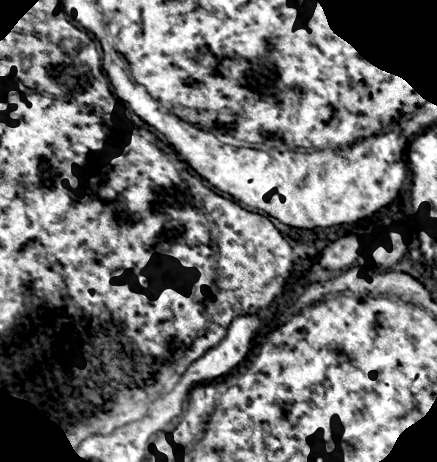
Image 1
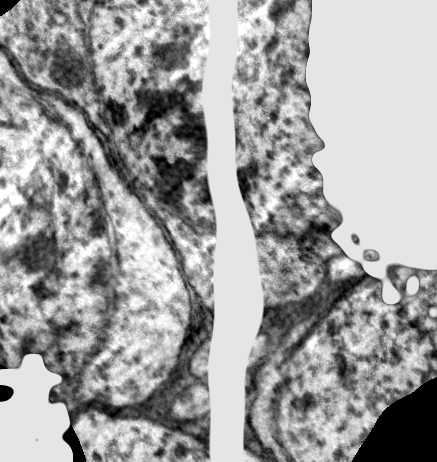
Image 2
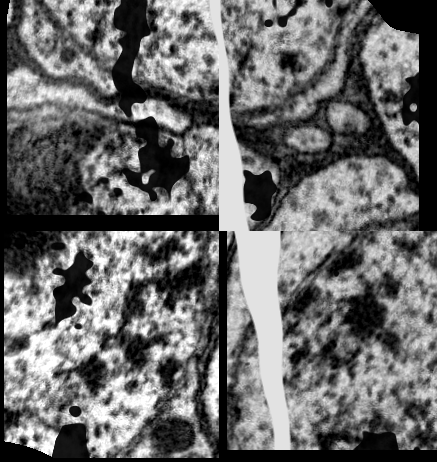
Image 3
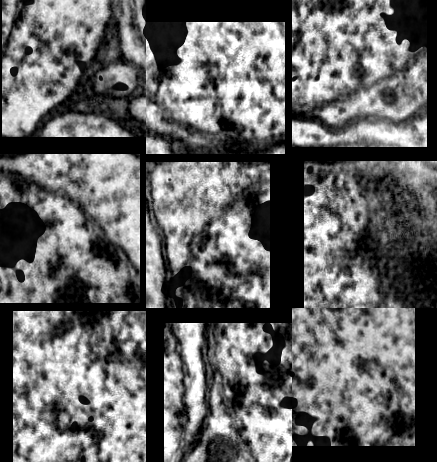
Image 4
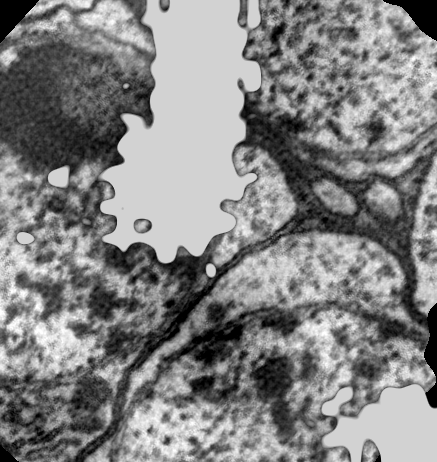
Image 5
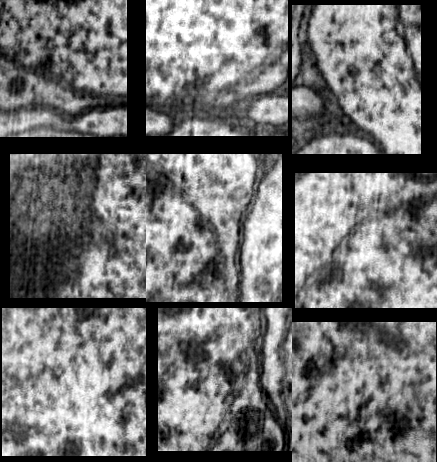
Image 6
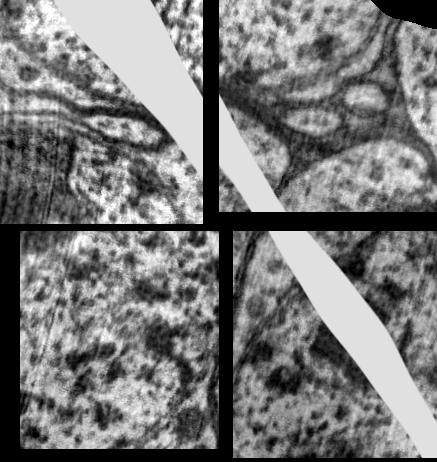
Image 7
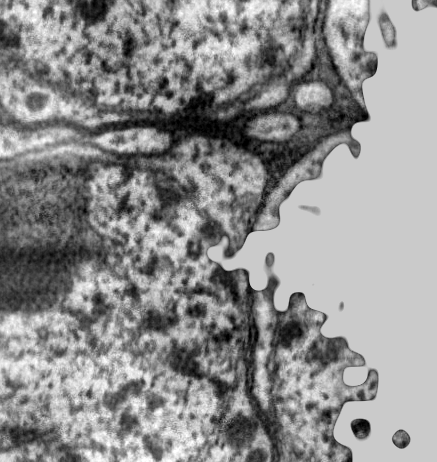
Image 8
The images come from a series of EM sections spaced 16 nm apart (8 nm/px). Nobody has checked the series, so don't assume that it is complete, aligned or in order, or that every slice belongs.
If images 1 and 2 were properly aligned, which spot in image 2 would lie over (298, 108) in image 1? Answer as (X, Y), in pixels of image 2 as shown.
(60, 294)

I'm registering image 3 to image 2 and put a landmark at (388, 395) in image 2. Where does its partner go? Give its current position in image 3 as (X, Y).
(231, 5)

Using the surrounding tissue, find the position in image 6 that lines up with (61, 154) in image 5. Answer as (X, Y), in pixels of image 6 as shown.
(59, 270)

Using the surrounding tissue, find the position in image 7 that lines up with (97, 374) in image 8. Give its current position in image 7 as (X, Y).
(71, 328)

